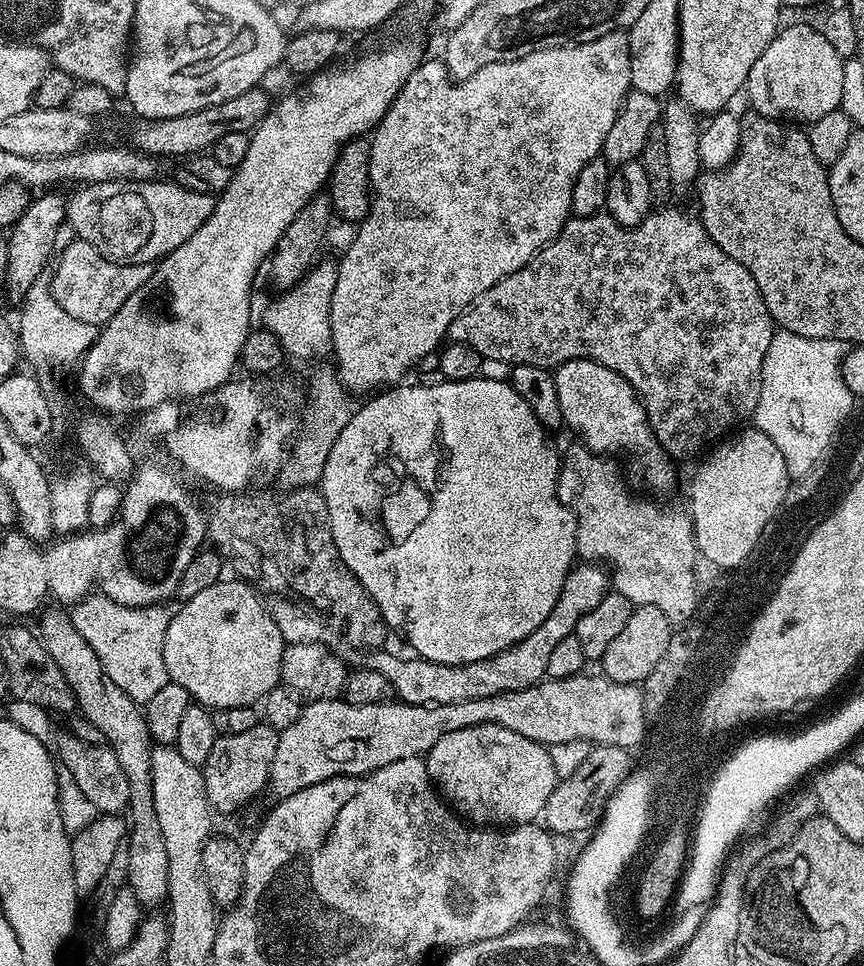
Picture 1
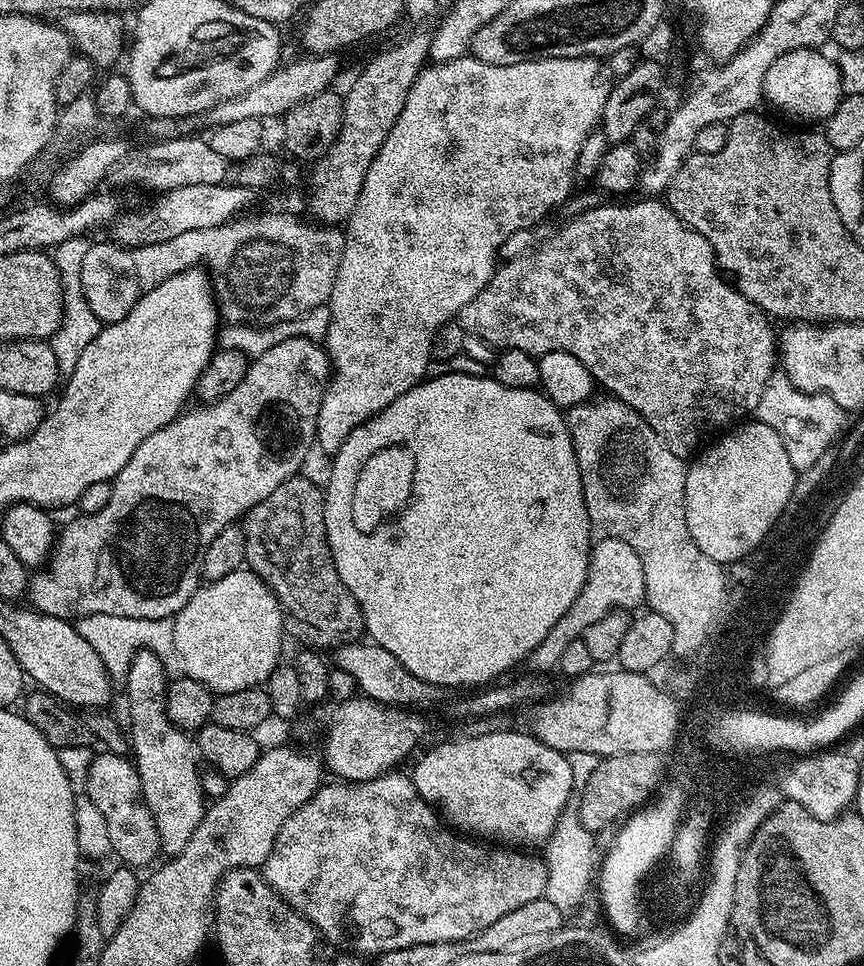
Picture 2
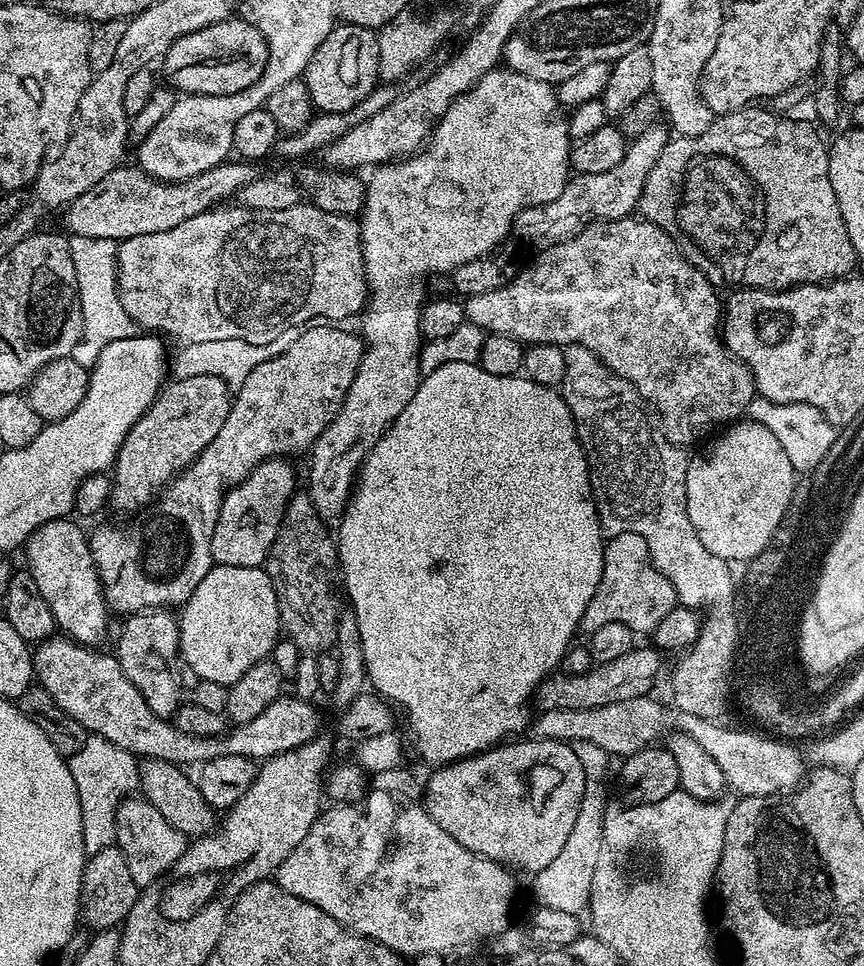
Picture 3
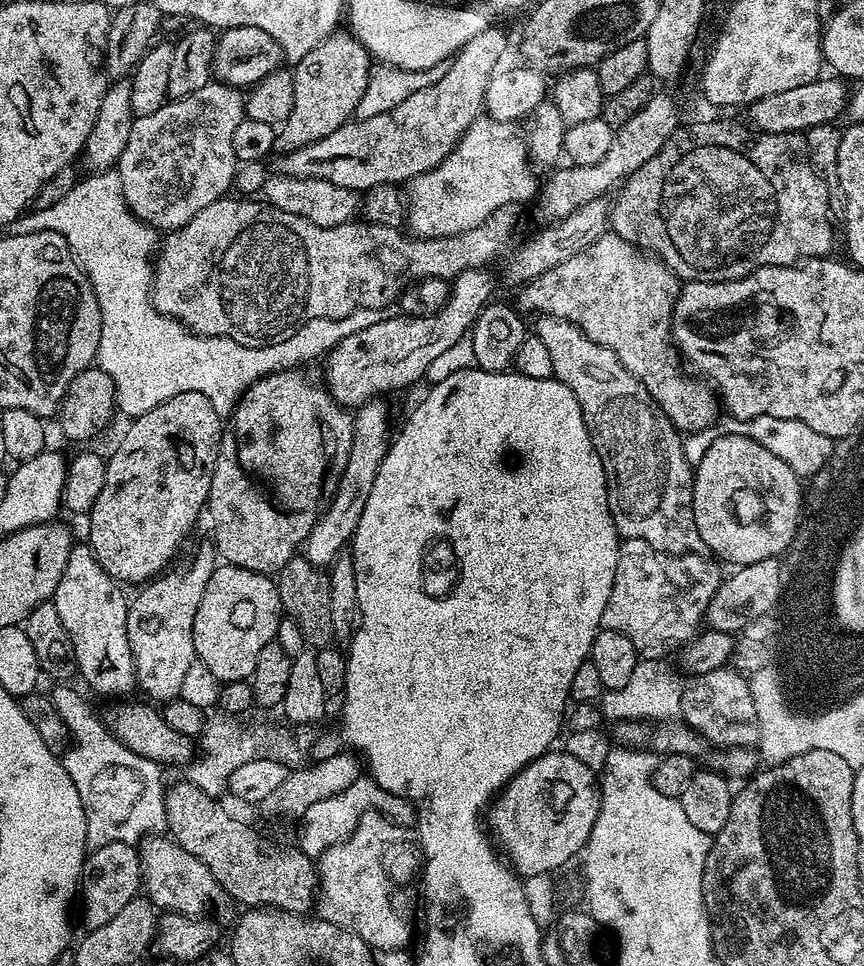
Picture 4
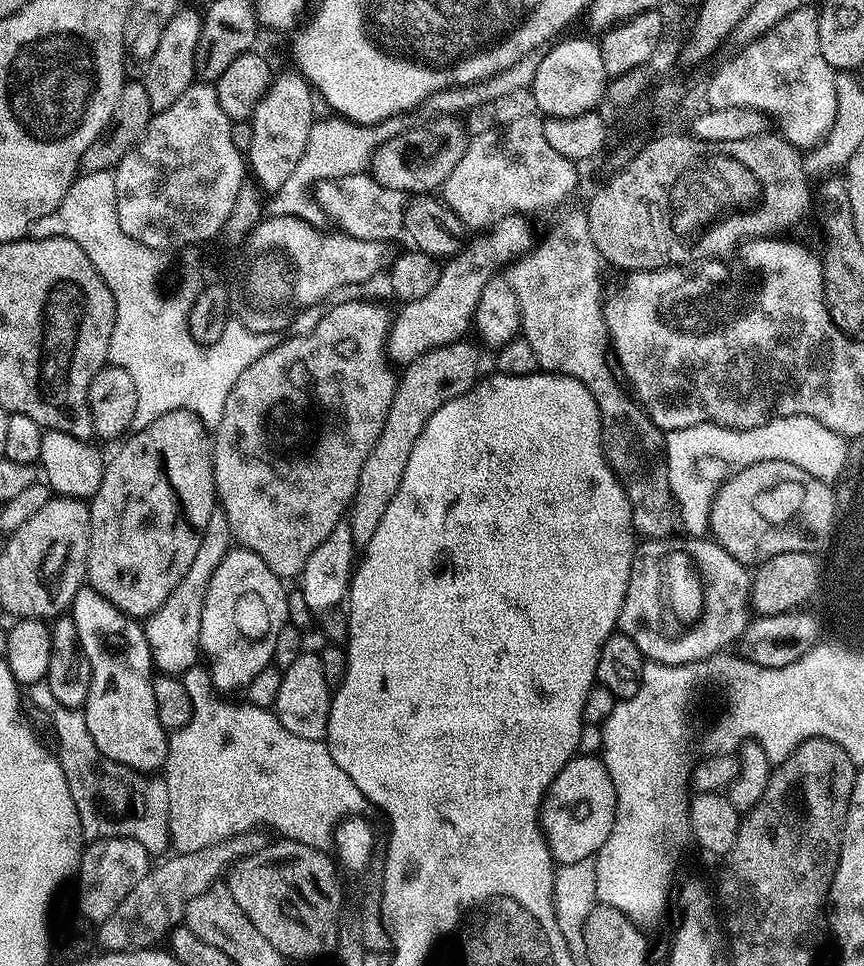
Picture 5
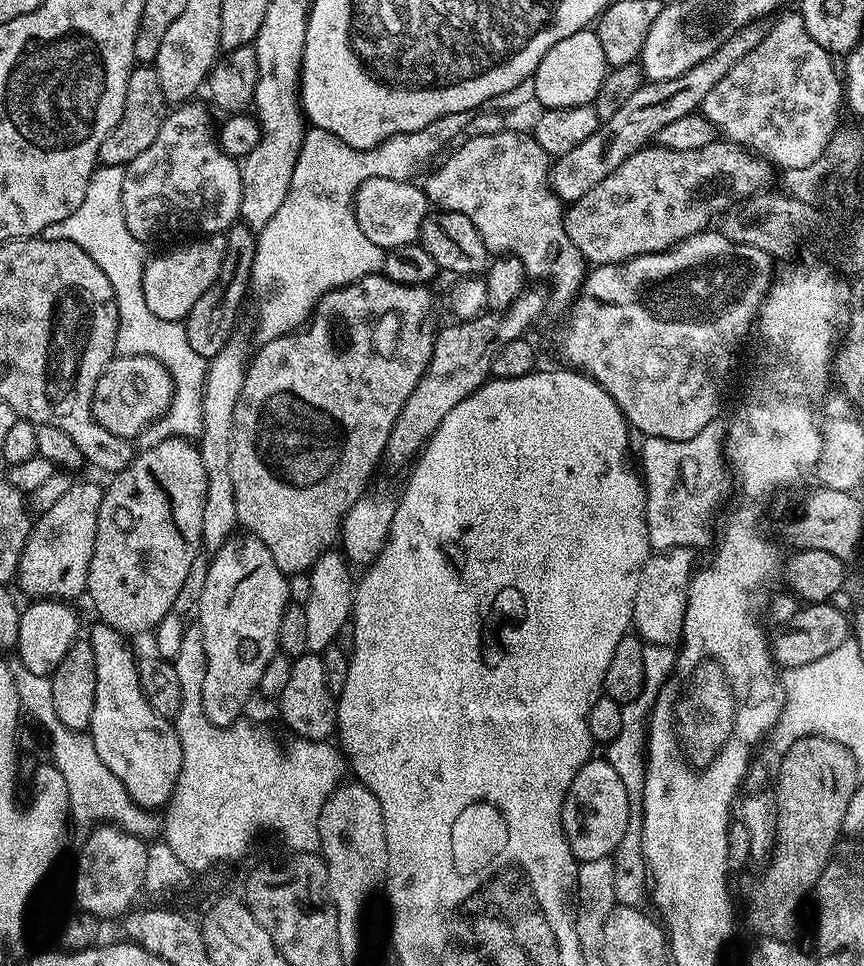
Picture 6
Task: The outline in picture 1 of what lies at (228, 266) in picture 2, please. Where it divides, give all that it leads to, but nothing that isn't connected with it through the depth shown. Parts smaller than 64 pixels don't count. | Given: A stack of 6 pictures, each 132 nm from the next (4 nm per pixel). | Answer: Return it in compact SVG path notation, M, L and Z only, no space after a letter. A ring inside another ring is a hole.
M72 238L63 248L64 245L59 249L51 269L50 291L54 302L58 302L66 314L78 318L78 322L104 325L111 316L118 314L122 302L126 302L138 286L145 284L152 273L152 264L120 264L116 260L107 260L94 246L90 246L90 242L79 238Z

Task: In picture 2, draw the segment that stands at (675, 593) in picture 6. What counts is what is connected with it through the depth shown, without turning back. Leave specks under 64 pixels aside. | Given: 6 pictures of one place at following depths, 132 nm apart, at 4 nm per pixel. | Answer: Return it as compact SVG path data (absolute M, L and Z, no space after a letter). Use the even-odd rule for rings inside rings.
M618 538L597 539L592 545L586 582L578 598L574 598L570 610L566 610L566 614L562 614L562 618L554 622L550 634L546 634L546 638L542 638L538 646L534 646L526 661L527 667L533 672L545 674L559 669L560 659L566 646L570 646L570 642L581 639L587 628L594 626L594 622L598 622L598 618L606 618L606 614L617 610L633 610L632 608L636 607L639 609L644 603L644 567L642 558L638 558L634 546L626 546L626 542Z

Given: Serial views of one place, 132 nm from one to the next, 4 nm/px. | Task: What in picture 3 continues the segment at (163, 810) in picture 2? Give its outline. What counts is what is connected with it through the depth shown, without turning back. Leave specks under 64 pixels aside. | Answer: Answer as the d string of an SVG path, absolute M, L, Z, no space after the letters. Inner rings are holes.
M149 610L129 615L125 620L128 621L114 649L115 658L122 666L122 674L138 686L138 694L146 698L146 706L150 706L156 716L175 717L182 703L180 683L185 676L180 659L179 619L168 610Z

